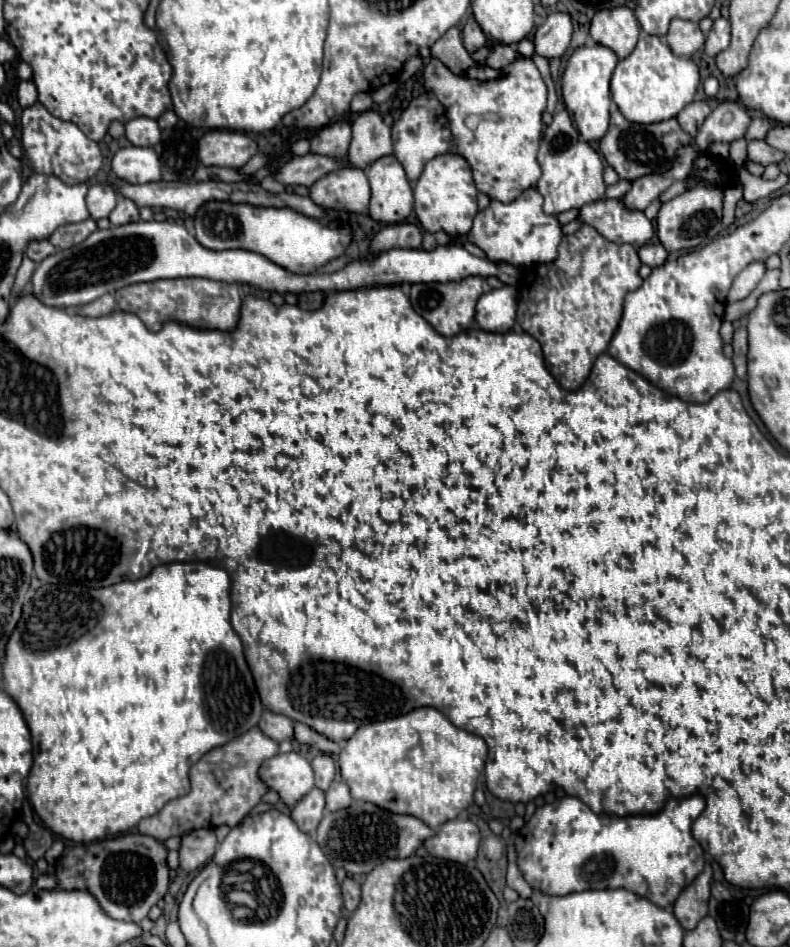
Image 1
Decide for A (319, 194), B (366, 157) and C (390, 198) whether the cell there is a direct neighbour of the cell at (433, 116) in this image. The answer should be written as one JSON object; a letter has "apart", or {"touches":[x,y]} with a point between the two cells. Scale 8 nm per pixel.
{"A":"apart","B":{"touches":[391,139]},"C":{"touches":[403,169]}}

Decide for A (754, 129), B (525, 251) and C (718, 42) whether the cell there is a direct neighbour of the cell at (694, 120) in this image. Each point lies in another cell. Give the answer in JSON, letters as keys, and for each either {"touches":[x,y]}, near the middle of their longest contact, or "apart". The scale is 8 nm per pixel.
{"A":"apart","B":"apart","C":"apart"}

